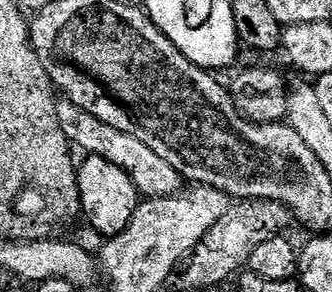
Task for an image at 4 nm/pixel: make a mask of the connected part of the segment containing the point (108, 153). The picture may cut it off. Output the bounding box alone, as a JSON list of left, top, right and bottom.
[57,99,183,200]

